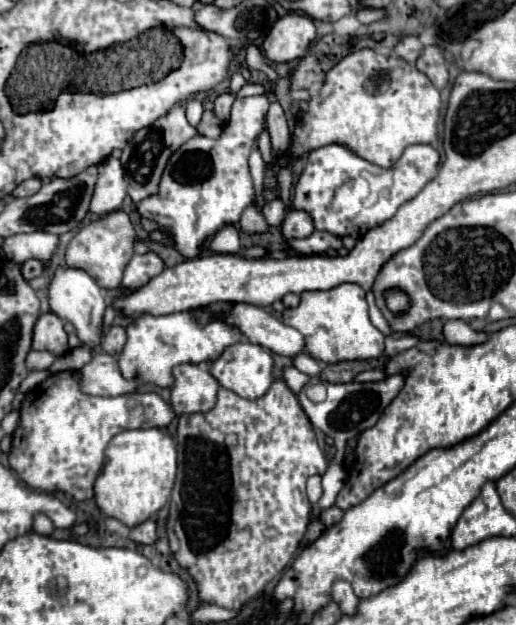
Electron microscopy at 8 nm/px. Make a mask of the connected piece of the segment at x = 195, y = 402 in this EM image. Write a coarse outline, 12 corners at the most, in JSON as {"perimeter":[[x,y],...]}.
{"perimeter":[[176,366],[170,406],[208,412],[220,386],[204,366]]}

